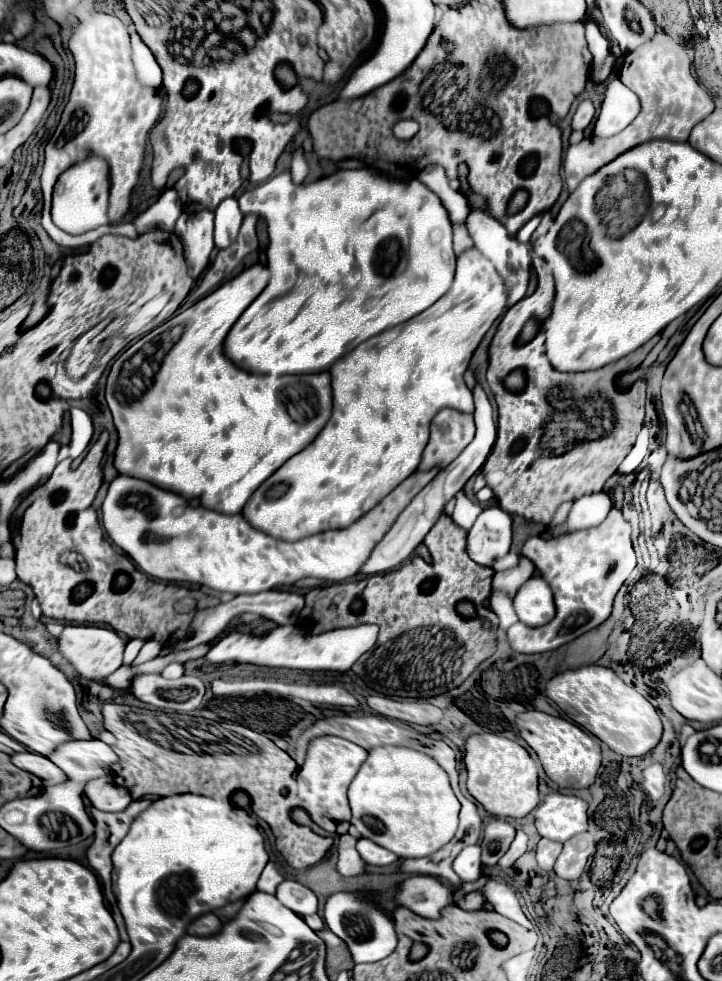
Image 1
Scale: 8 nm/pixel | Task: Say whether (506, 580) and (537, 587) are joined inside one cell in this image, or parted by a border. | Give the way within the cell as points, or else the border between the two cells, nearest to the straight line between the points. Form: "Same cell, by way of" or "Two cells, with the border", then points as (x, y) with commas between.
Two cells, with the border (512, 598), (515, 598), (519, 589), (537, 573)

